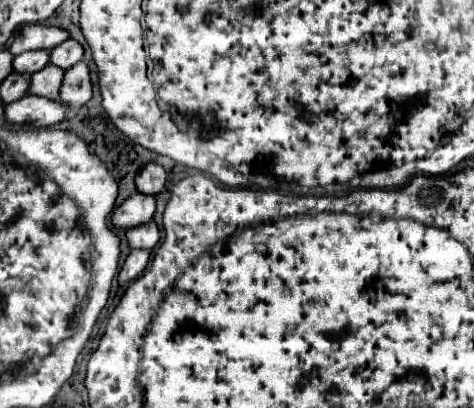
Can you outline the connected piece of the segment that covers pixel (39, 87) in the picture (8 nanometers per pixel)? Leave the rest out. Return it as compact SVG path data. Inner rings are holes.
M47 64L43 70L31 74L27 94L49 98L49 100L57 100L59 98L59 86L63 82L63 74L65 74L63 70Z

